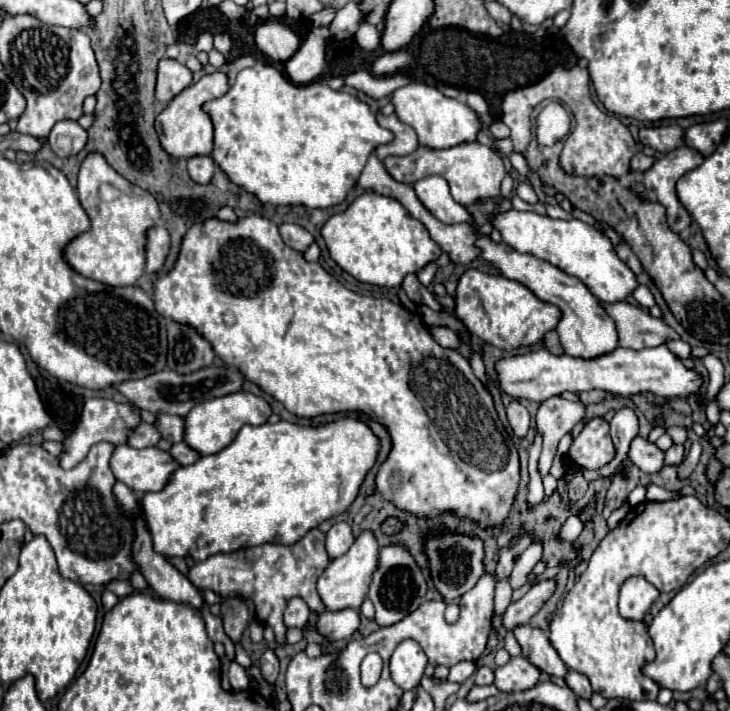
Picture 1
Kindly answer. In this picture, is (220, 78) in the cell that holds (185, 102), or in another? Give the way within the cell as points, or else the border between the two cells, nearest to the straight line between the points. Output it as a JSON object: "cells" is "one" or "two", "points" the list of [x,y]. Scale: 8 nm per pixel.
{"cells":"one","points":[[201,85]]}

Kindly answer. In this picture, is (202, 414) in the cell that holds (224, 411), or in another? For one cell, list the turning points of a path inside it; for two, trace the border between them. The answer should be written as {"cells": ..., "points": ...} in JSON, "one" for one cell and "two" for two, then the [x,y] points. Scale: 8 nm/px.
{"cells":"one","points":[[216,417]]}

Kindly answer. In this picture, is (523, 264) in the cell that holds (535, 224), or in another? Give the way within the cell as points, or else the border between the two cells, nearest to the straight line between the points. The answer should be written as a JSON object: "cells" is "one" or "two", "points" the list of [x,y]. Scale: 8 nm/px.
{"cells":"two","points":[[503,240],[518,253],[534,255],[538,259],[549,261],[554,267],[558,267],[564,273],[577,277],[596,297]]}

